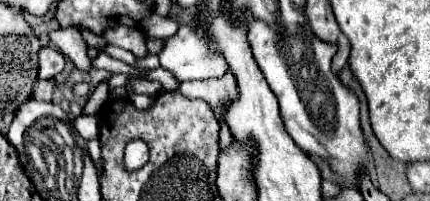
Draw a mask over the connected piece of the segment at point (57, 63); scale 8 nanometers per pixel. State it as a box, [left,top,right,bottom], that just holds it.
[38,47,64,79]

